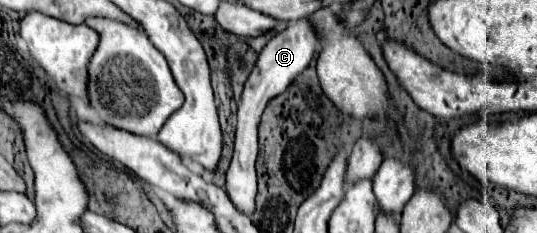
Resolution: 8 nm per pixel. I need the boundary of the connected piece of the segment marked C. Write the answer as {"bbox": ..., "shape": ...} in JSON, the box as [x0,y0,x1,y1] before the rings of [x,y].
{"bbox":[226,18,320,216],"shape":[[[302,18],[296,22],[290,22],[288,28],[284,28],[282,32],[278,32],[260,52],[256,66],[252,68],[246,84],[244,84],[244,92],[242,92],[242,100],[238,106],[238,128],[236,128],[236,140],[234,140],[234,156],[230,162],[230,168],[226,172],[226,194],[232,200],[232,204],[238,208],[238,212],[242,212],[244,216],[252,216],[254,208],[256,208],[256,156],[258,156],[258,122],[262,116],[262,110],[266,106],[266,102],[270,102],[272,98],[280,96],[282,92],[288,90],[288,86],[308,68],[308,64],[312,62],[312,58],[318,54],[320,50],[320,36],[312,24],[312,20]]]}

